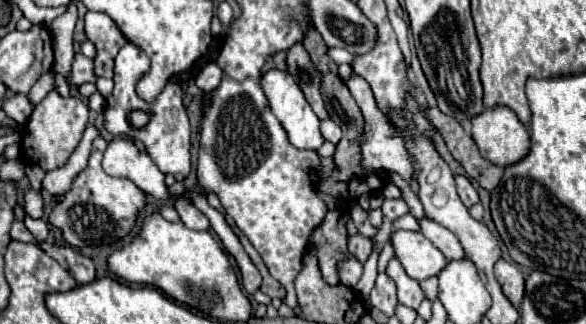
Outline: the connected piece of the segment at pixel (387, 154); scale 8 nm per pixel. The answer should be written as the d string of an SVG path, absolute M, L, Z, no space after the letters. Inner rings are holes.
M353 74L347 80L347 88L353 94L353 98L355 98L355 102L363 114L363 120L365 120L365 126L361 132L361 166L365 170L393 170L409 182L413 192L417 192L415 180L411 176L413 168L411 168L411 156L407 156L407 150L405 150L405 140L395 136L395 130L389 124L389 120L383 116L383 112L379 112L379 108L375 108L375 100L371 96L371 88L367 88L367 82L359 80L359 76ZM391 136L395 136L395 138L391 138Z

